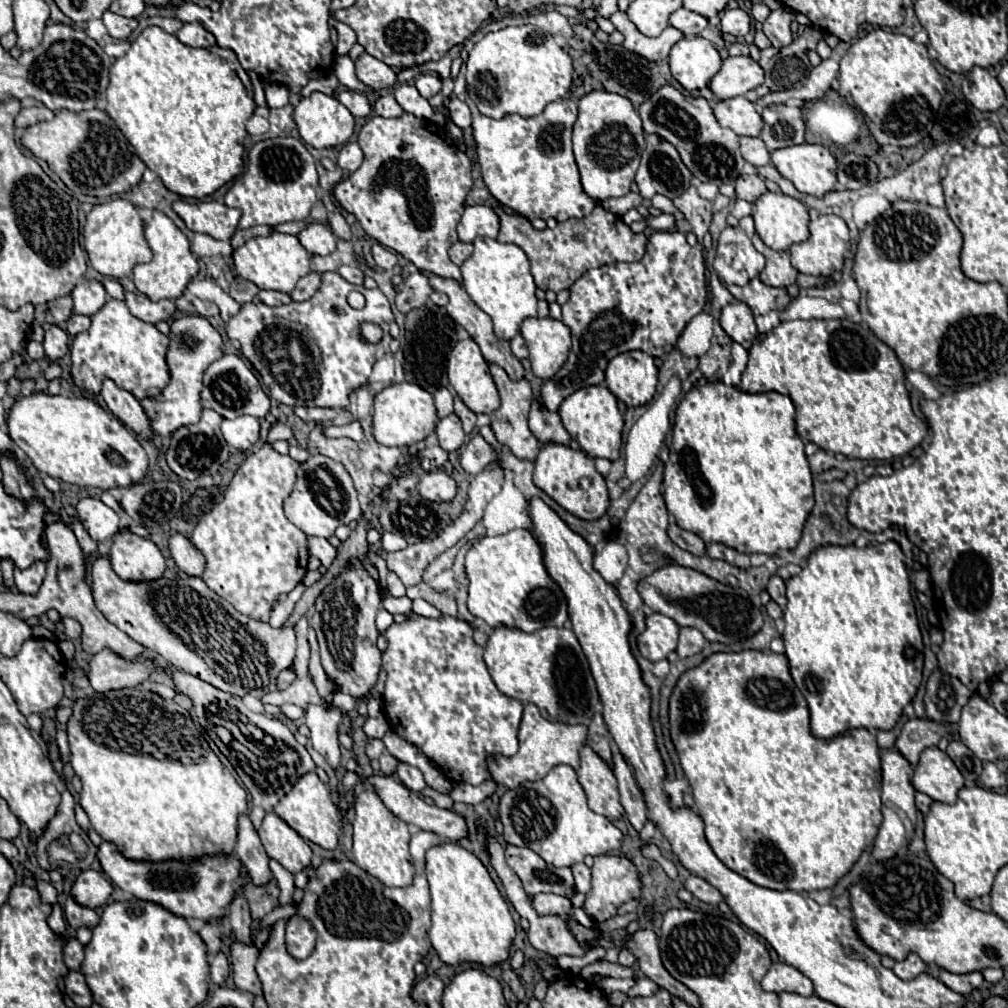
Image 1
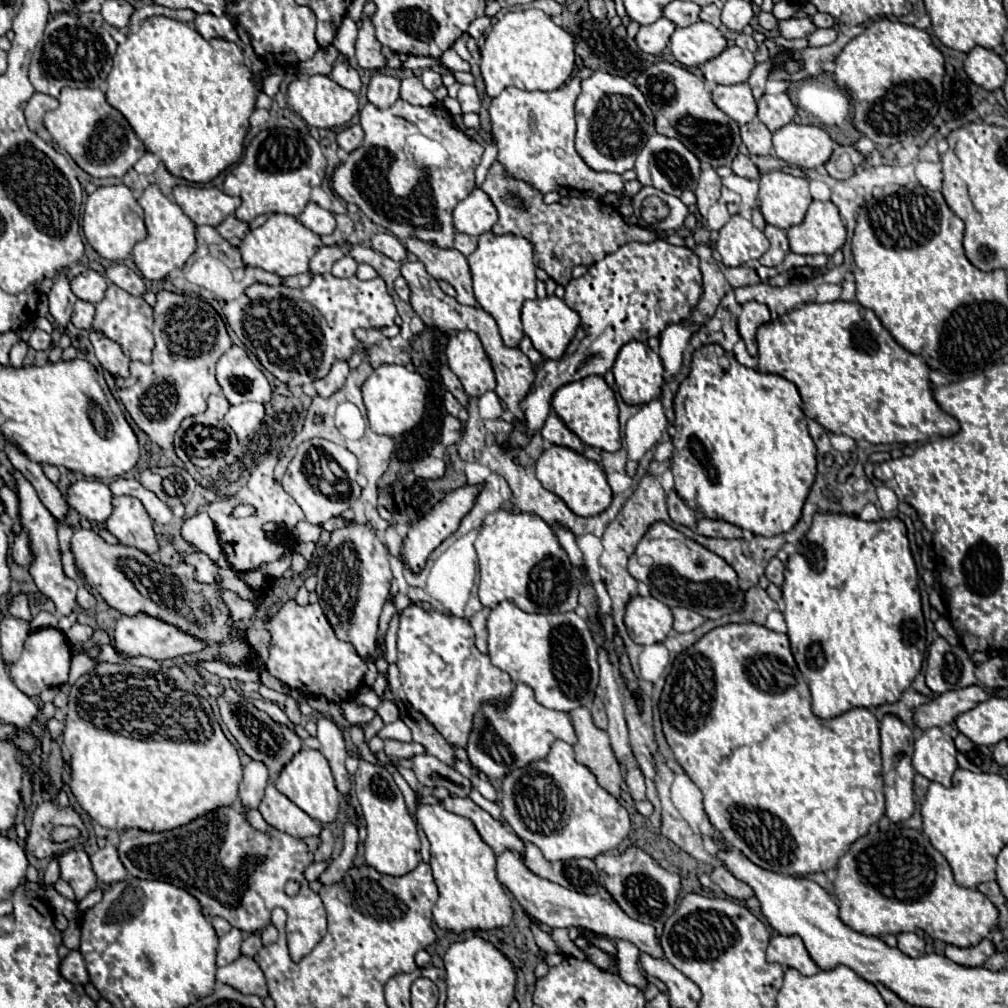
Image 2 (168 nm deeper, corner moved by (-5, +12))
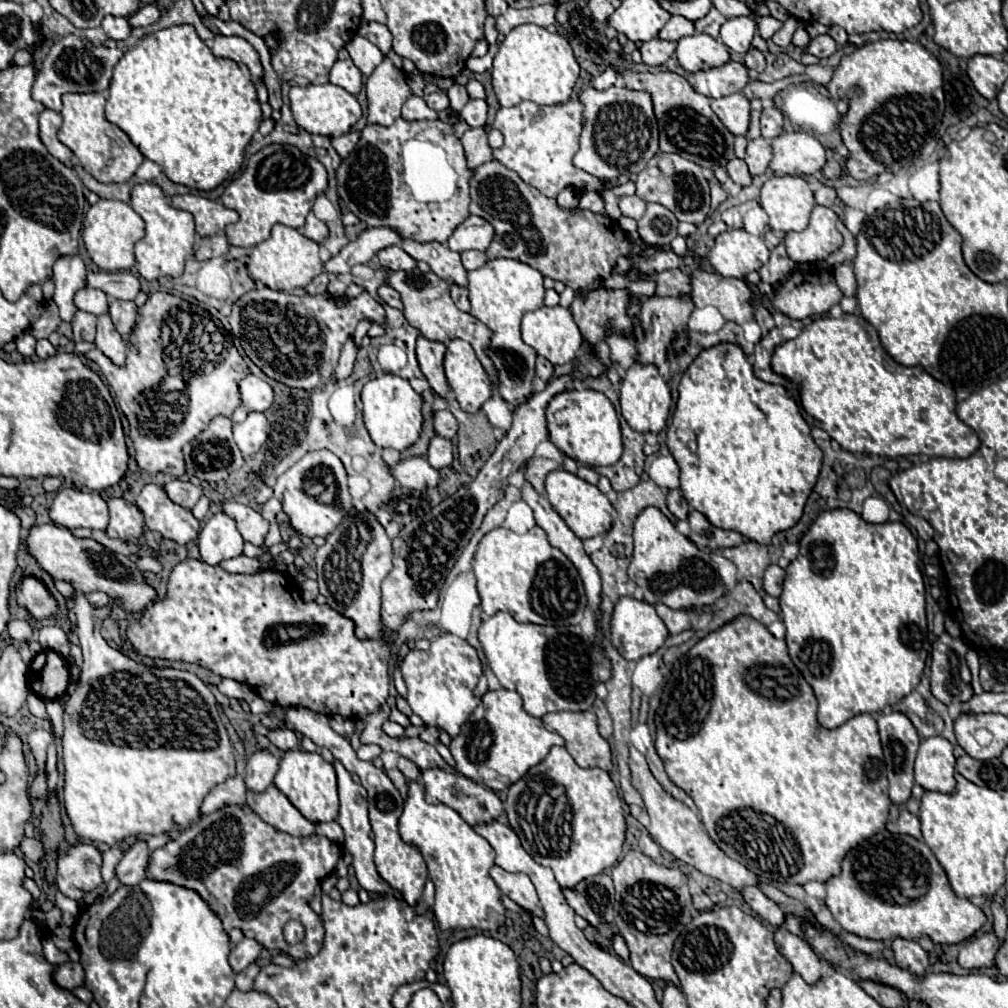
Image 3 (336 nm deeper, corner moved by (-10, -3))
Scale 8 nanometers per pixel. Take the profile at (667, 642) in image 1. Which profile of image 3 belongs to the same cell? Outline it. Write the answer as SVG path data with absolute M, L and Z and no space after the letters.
M634 597L618 599L612 619L610 619L610 641L624 659L638 661L642 655L650 655L650 653L658 651L664 645L666 637L668 637L668 629L664 627L662 619L658 617L656 609L650 603L638 601Z

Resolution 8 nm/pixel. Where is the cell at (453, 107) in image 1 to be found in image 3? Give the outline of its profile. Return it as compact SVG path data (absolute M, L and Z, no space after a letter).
M470 99L466 103L466 107L460 111L460 117L470 127L484 127L486 125L486 113L488 113L488 105L484 99Z

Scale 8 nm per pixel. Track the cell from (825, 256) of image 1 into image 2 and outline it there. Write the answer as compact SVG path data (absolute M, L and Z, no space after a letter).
M813 200L803 224L789 228L787 238L789 238L789 246L795 254L831 256L843 248L847 230L843 226L839 210L833 202Z

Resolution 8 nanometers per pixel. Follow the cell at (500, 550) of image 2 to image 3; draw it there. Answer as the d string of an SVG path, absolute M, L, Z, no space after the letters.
M534 525L524 535L496 527L488 531L474 553L472 571L486 615L508 611L518 623L578 625L586 609L586 593L578 569L556 547L548 543L544 529Z

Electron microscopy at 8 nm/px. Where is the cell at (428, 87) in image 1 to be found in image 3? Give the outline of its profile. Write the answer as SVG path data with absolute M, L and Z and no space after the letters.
M432 93L432 95L428 95L426 103L428 103L428 107L432 107L438 113L450 107L450 101L448 101L448 97L444 93Z

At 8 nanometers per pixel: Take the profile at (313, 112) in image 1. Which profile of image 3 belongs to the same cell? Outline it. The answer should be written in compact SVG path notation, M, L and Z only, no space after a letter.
M324 83L324 85L306 85L298 87L294 85L290 89L290 109L294 115L294 121L304 127L312 135L328 135L328 137L338 137L344 135L352 129L352 125L362 117L360 103L356 101L354 95L344 91L338 85Z

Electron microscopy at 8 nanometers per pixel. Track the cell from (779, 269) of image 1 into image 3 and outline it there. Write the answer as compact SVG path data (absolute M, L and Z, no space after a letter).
M778 245L778 247L772 249L770 259L760 267L758 273L760 273L762 281L766 281L770 285L778 285L778 283L782 283L790 275L792 269L794 269L794 263L786 255L786 247Z

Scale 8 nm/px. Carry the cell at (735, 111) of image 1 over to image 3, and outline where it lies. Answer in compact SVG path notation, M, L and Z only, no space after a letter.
M742 93L712 99L712 111L734 135L746 135L750 123L750 101Z

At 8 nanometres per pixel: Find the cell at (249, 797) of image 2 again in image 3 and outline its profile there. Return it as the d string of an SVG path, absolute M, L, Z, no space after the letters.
M258 749L246 765L246 787L260 793L274 783L274 775L278 771L278 757L270 749Z

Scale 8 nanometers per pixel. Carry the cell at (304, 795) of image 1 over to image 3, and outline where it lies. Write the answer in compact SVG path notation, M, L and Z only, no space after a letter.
M302 749L286 751L280 759L274 785L288 797L288 801L312 823L334 821L338 815L338 789L334 765L324 761L318 753L308 753Z

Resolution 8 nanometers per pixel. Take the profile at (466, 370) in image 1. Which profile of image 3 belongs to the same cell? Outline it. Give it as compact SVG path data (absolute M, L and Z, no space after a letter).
M452 339L448 343L444 371L448 385L464 411L476 413L484 401L492 397L492 383L470 343L462 339Z

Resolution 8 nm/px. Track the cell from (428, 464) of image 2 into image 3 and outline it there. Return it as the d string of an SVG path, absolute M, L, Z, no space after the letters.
M424 457L402 459L394 465L388 465L388 469L392 471L392 477L396 477L402 487L410 487L410 489L436 487L440 481L438 471L430 467Z

